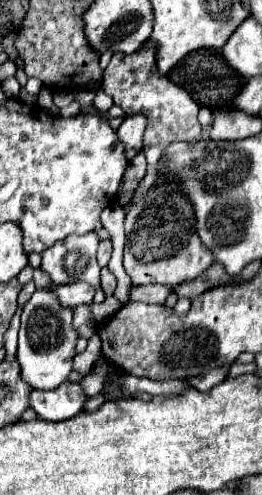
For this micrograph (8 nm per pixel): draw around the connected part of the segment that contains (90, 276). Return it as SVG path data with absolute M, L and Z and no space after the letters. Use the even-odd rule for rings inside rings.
M89 232L83 236L71 234L63 242L47 248L43 252L43 270L51 276L55 284L71 284L71 282L89 282L99 286L99 264L97 264L97 232Z

